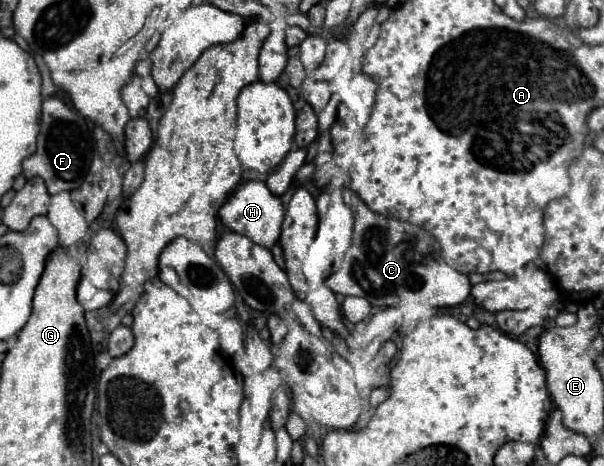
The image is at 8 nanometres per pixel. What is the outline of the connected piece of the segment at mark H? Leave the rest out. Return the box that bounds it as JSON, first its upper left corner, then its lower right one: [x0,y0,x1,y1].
[218,180,284,248]

